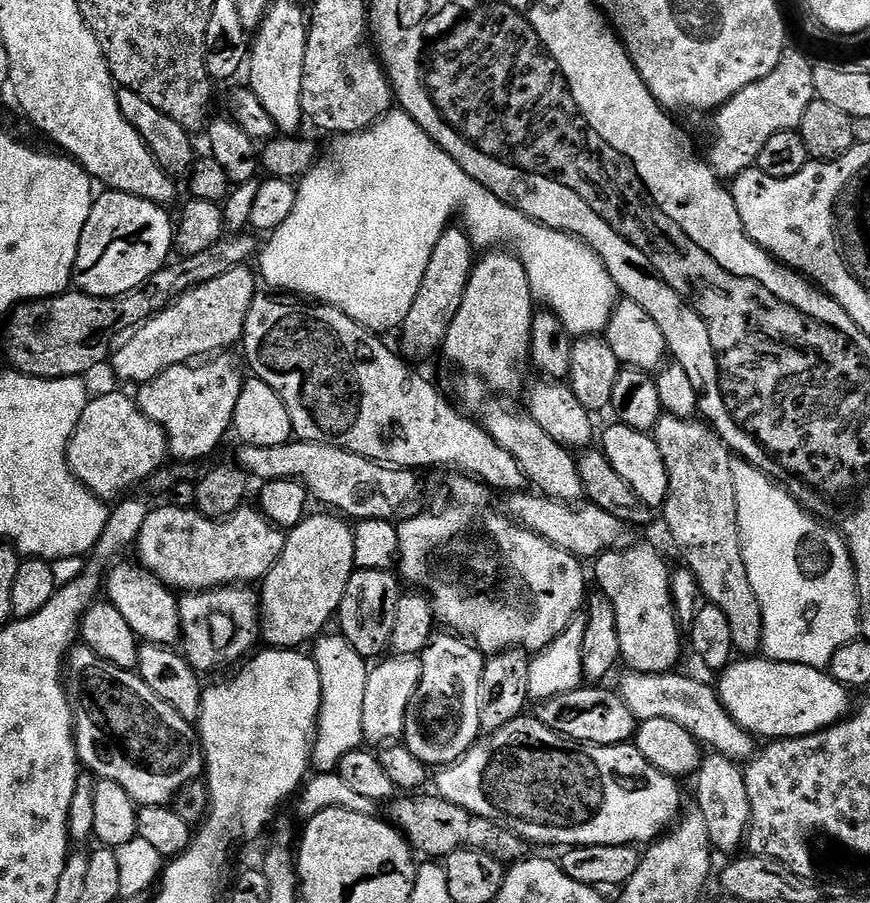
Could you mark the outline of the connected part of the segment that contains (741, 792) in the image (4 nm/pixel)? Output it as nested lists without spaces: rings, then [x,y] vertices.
[[[708,754],[703,757],[700,771],[695,777],[696,800],[702,818],[706,818],[706,830],[712,839],[713,849],[732,852],[739,844],[745,843],[752,823],[750,798],[746,794],[744,768],[737,761]]]

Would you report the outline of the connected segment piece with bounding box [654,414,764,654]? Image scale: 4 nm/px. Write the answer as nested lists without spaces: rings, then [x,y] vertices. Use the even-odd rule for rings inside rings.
[[[663,415],[654,429],[654,439],[668,471],[668,496],[662,505],[664,524],[668,527],[677,550],[684,555],[683,563],[694,574],[701,597],[707,603],[718,606],[722,614],[726,614],[726,622],[730,622],[733,649],[740,654],[759,653],[764,642],[764,619],[762,606],[758,606],[758,598],[754,594],[754,586],[750,586],[746,562],[742,558],[742,542],[738,530],[738,498],[734,494],[732,473],[733,453],[707,423],[696,418],[683,420],[677,416]]]

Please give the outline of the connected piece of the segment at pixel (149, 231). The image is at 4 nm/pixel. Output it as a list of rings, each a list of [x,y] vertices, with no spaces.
[[[111,190],[101,193],[95,197],[78,242],[72,284],[87,296],[124,296],[169,263],[168,255],[174,252],[174,220],[168,217],[167,207],[146,198]]]

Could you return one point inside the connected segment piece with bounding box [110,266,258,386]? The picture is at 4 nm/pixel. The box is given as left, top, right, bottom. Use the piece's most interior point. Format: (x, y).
(206, 319)

